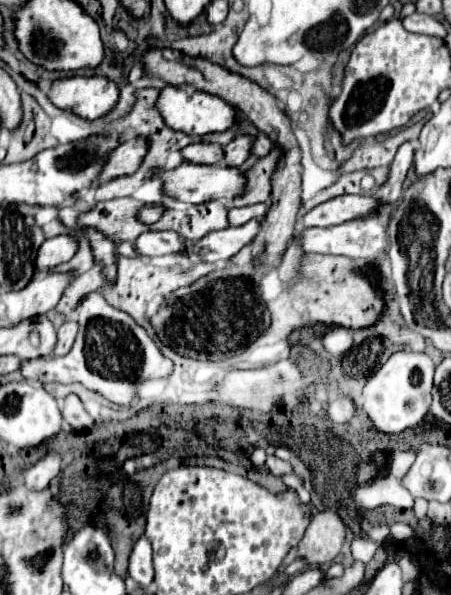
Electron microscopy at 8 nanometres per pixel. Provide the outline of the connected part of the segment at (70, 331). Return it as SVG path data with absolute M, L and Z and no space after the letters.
M66 321L58 329L58 341L56 341L56 349L54 349L56 355L66 355L72 349L74 339L76 339L76 331L78 331L78 323L74 323L74 321Z

